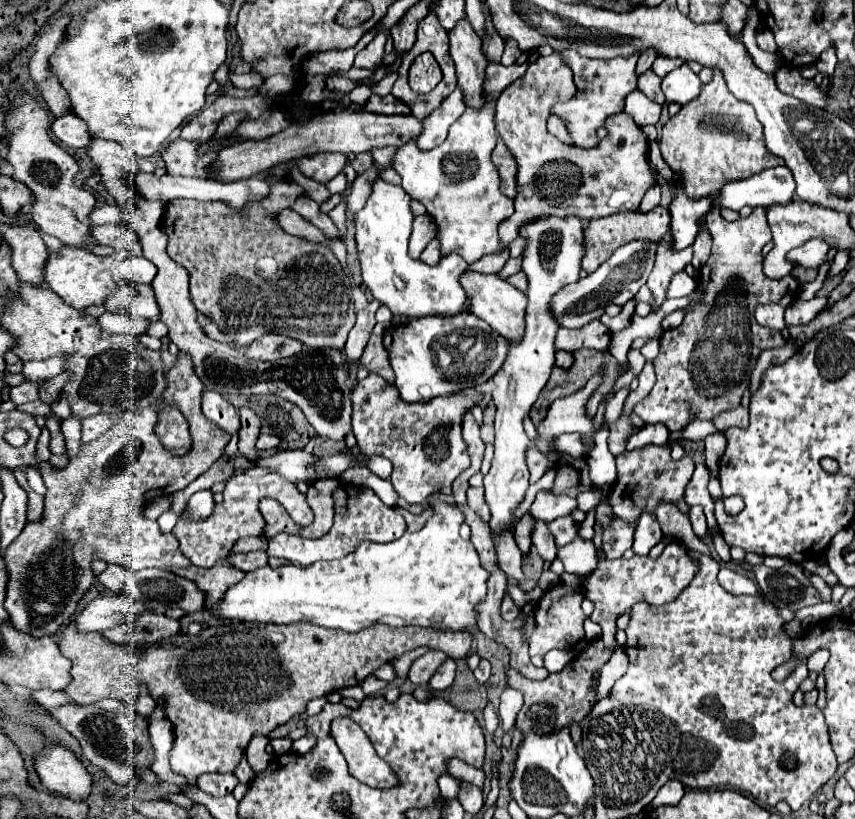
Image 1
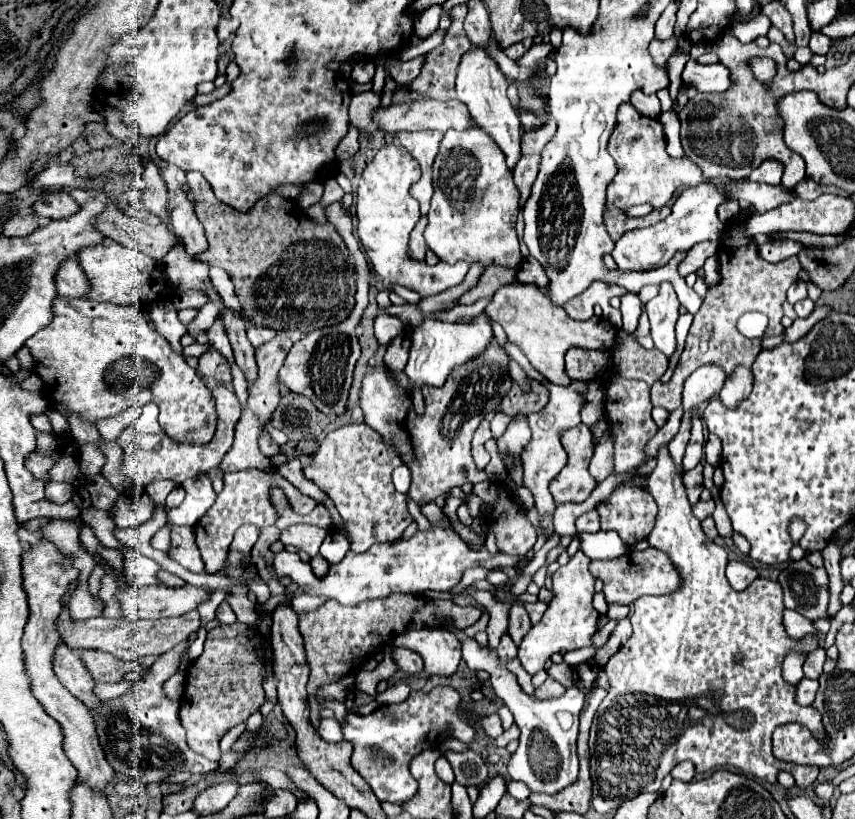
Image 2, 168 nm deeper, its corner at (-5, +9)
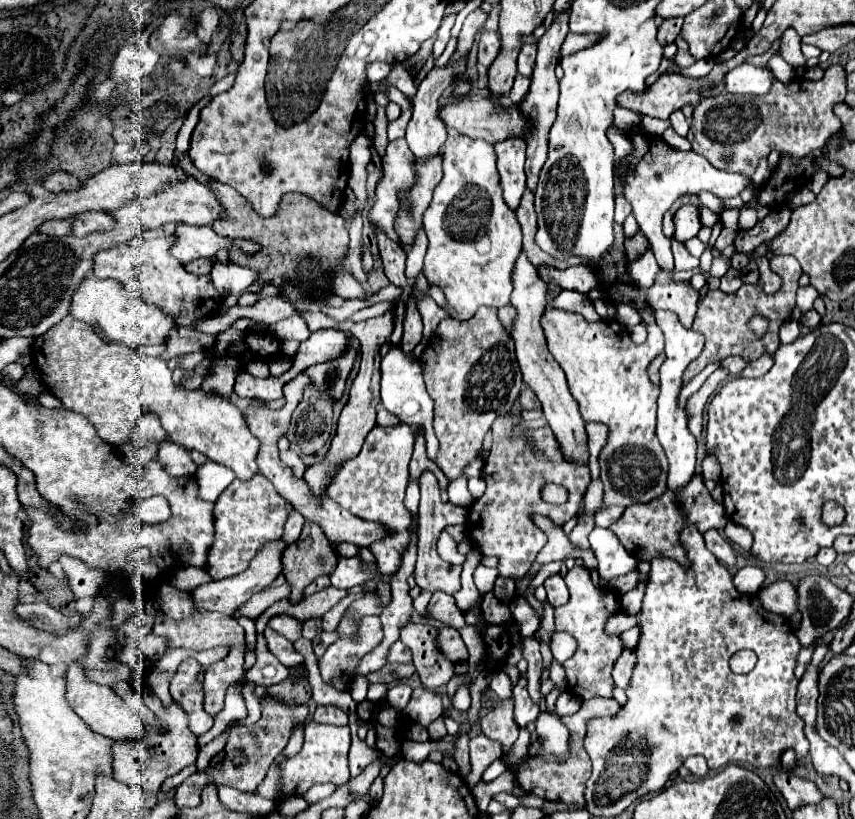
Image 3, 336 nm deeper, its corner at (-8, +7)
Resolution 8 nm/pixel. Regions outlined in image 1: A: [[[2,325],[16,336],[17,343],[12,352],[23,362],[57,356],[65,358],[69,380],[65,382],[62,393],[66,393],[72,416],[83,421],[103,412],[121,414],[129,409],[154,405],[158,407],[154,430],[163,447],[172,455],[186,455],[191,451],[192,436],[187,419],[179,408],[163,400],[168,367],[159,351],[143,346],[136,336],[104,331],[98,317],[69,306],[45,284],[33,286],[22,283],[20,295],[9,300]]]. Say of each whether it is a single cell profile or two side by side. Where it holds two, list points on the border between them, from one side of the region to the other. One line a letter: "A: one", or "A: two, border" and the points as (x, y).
A: one

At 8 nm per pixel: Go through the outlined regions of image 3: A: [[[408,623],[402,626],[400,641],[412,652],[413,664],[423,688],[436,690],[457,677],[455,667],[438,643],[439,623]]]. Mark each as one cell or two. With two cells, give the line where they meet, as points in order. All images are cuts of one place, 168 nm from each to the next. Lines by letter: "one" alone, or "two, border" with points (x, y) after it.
A: one

